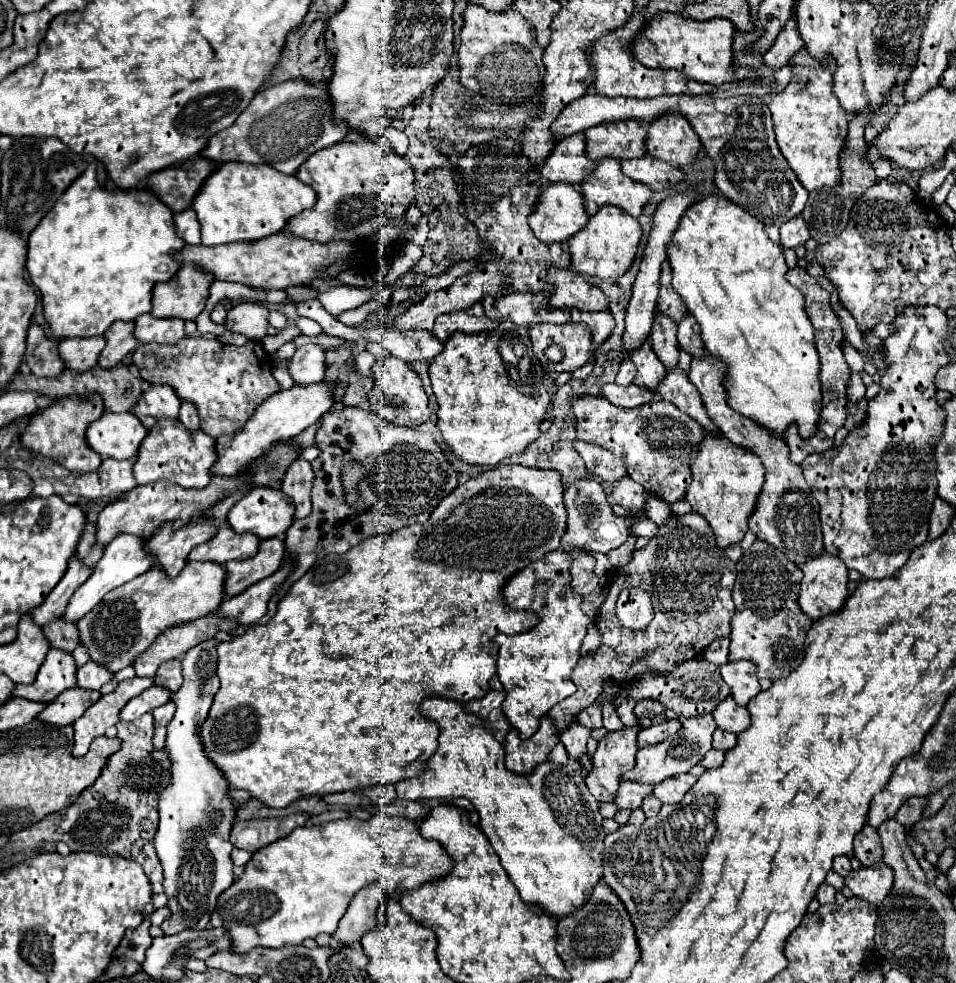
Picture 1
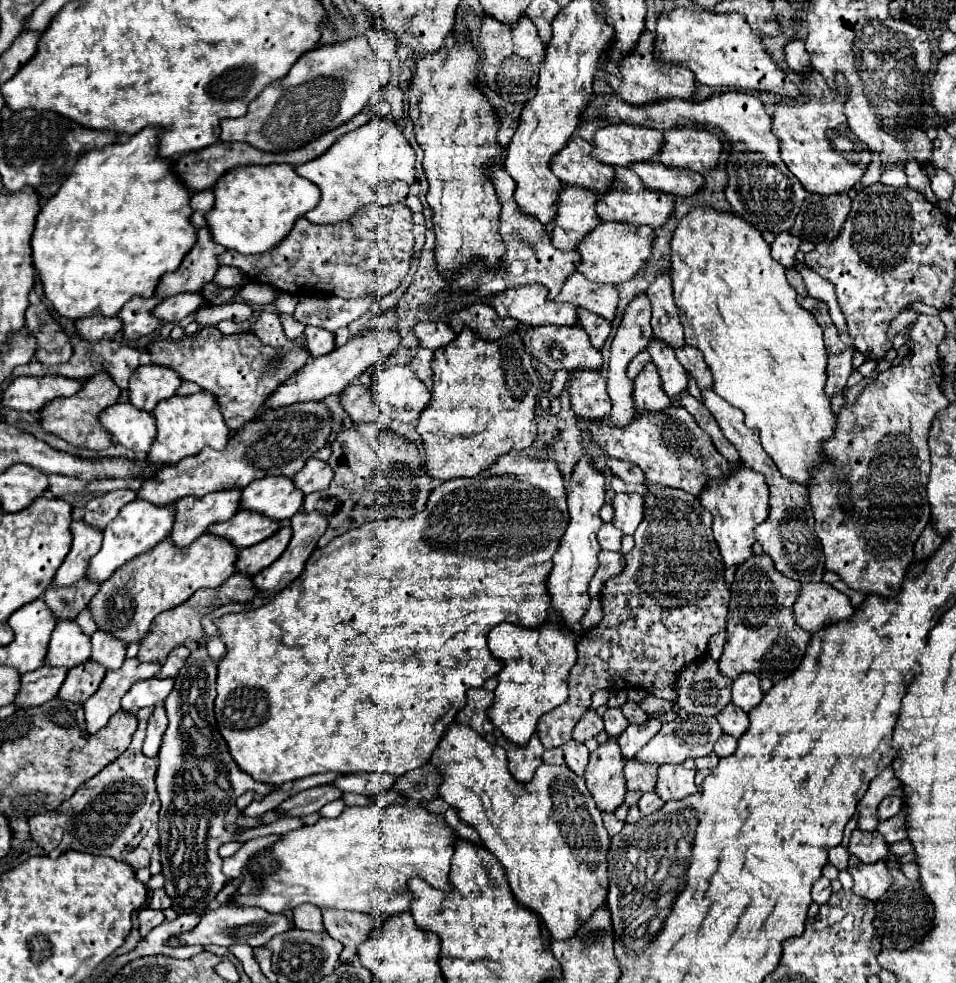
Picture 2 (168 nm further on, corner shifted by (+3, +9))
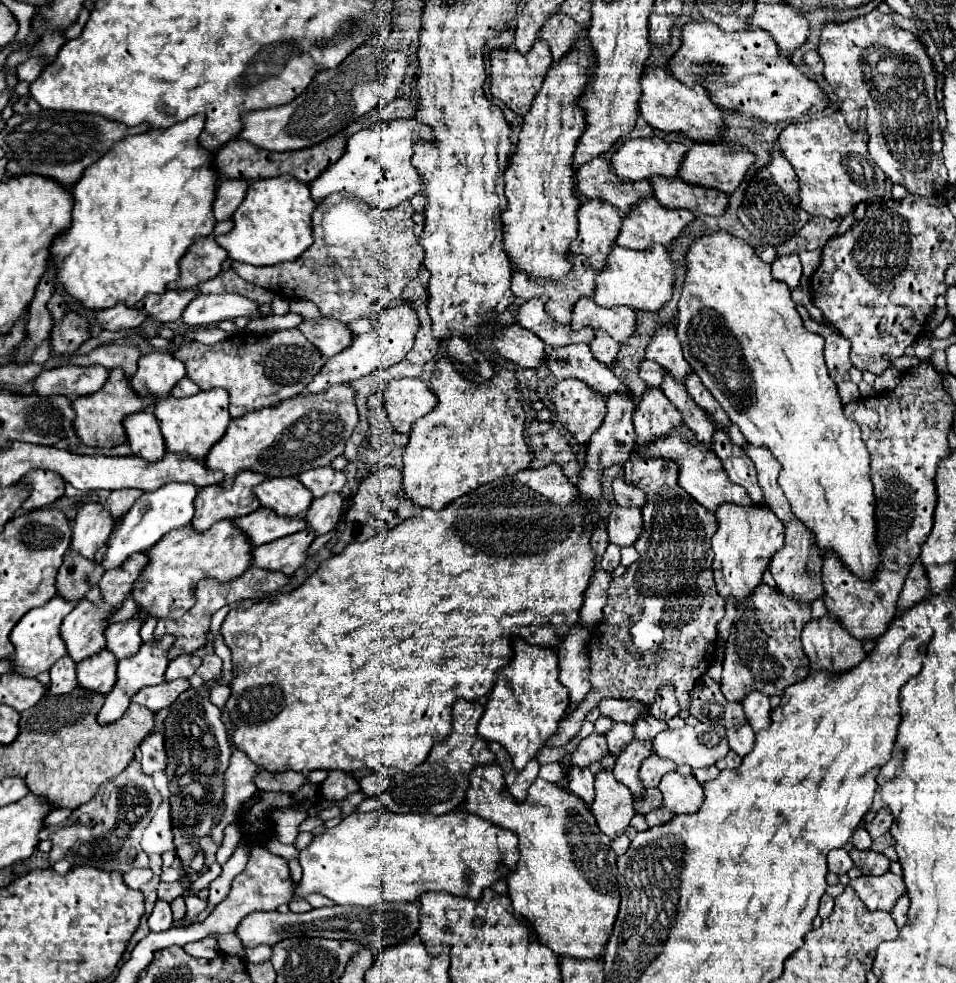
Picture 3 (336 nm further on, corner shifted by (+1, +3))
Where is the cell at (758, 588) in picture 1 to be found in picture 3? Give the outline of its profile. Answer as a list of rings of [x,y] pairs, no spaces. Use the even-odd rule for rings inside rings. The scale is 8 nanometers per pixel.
[[[766,582],[758,584],[754,592],[736,606],[738,620],[730,628],[726,642],[726,658],[722,670],[722,694],[728,700],[742,700],[746,692],[758,690],[766,696],[782,694],[788,686],[804,680],[810,672],[810,660],[802,648],[802,626],[812,618],[812,604],[794,600]]]

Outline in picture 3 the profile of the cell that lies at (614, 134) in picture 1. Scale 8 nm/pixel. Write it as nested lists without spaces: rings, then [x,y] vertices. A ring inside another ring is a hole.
[[[658,136],[628,138],[612,154],[612,172],[624,180],[644,180],[650,176],[674,178],[678,160],[682,160],[686,146],[682,142],[668,142]]]

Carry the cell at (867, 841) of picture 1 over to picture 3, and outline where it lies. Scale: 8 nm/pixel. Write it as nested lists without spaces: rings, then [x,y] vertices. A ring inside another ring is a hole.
[[[852,848],[850,856],[854,860],[854,866],[858,866],[862,870],[862,874],[866,874],[866,876],[882,876],[884,872],[888,872],[890,860],[884,854],[878,854],[874,850]]]

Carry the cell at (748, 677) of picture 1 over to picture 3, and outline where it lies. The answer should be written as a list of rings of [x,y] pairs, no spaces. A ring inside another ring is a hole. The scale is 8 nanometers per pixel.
[[[748,692],[746,698],[742,700],[742,706],[744,706],[746,720],[754,728],[754,732],[764,730],[764,728],[770,726],[772,706],[770,706],[768,696],[764,696],[762,692]]]

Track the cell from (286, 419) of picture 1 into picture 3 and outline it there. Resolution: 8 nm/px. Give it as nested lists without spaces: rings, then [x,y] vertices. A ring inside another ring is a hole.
[[[398,302],[394,306],[390,306],[390,310],[386,310],[374,324],[372,332],[356,336],[352,340],[352,344],[342,350],[340,354],[336,354],[334,358],[330,358],[322,370],[314,376],[314,380],[310,384],[306,384],[304,394],[322,394],[326,392],[330,386],[336,384],[350,384],[352,380],[358,380],[374,370],[380,368],[390,368],[394,364],[398,364],[414,346],[414,334],[418,330],[418,316],[412,310],[410,304],[406,302]]]

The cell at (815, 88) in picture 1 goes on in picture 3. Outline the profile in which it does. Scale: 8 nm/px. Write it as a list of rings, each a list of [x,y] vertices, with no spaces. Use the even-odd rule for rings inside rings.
[[[842,114],[788,124],[778,136],[778,148],[794,166],[800,186],[800,206],[810,216],[846,216],[860,202],[874,202],[886,194],[886,174],[870,160],[866,132],[850,130]]]

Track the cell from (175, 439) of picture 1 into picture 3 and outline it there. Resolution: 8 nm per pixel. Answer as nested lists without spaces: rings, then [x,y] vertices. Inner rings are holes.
[[[222,388],[216,390],[206,390],[198,392],[190,398],[166,398],[162,404],[154,406],[154,414],[160,422],[162,436],[166,442],[166,452],[172,454],[188,454],[196,460],[202,460],[206,452],[224,436],[230,424],[230,414],[228,414],[228,392]]]

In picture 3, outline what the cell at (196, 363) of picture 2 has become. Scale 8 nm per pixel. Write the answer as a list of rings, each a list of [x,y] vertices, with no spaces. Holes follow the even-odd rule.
[[[298,328],[282,330],[270,334],[268,338],[254,334],[234,334],[214,346],[186,342],[174,352],[174,356],[186,366],[186,376],[198,384],[200,390],[228,390],[232,418],[240,418],[248,412],[276,406],[282,400],[298,396],[324,364],[320,352],[302,332],[298,332]]]

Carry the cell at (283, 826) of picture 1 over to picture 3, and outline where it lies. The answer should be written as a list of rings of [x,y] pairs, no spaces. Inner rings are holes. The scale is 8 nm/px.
[[[328,772],[328,778],[320,784],[318,792],[324,802],[340,802],[346,796],[358,792],[358,782],[346,772]]]

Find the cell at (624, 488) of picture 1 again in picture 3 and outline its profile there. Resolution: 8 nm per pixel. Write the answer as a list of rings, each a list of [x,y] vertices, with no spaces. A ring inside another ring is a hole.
[[[618,504],[612,506],[606,526],[608,526],[608,538],[612,544],[632,546],[642,532],[640,508],[636,508],[636,506],[626,508],[626,506],[618,506]]]

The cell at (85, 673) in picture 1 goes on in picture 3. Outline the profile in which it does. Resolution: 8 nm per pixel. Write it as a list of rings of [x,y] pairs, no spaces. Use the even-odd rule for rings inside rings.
[[[138,616],[130,618],[126,622],[110,624],[104,632],[106,650],[110,650],[118,660],[134,656],[142,644],[140,634],[138,634],[140,628],[142,628],[142,620],[138,620]]]

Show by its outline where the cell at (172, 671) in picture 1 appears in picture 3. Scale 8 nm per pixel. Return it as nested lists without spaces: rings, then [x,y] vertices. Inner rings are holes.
[[[186,654],[186,656],[178,656],[174,660],[170,660],[168,668],[166,668],[166,680],[176,680],[176,678],[190,678],[196,668],[200,666],[202,658],[196,654]]]

